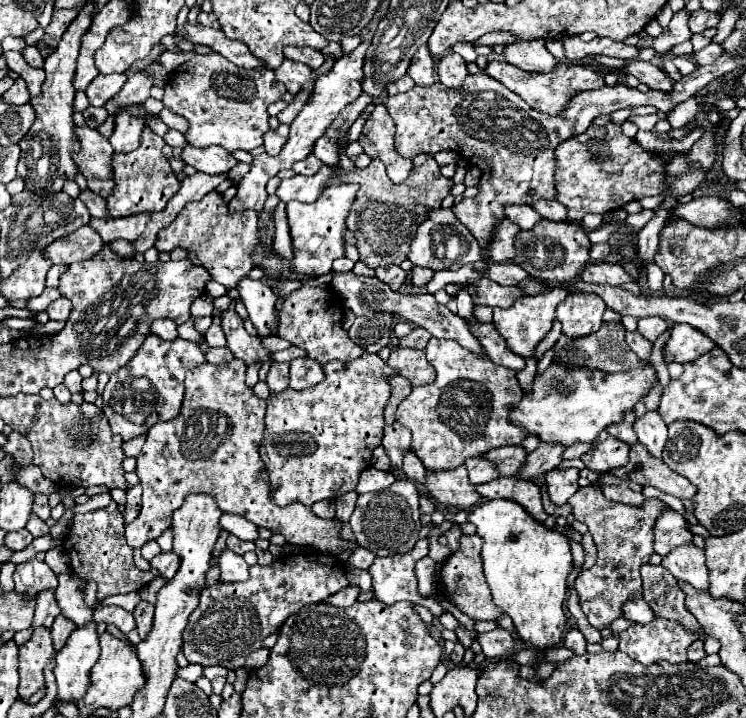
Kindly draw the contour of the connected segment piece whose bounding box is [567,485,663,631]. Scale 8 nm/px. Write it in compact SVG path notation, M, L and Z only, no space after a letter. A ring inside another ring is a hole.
M581 487L569 501L571 515L589 527L589 533L597 545L597 563L581 571L575 589L581 599L581 609L587 615L589 623L595 629L609 627L611 621L621 617L623 603L631 597L641 597L641 579L639 567L649 563L653 553L653 523L657 515L663 511L661 499L647 499L643 507L629 507L603 497L603 493L595 487Z

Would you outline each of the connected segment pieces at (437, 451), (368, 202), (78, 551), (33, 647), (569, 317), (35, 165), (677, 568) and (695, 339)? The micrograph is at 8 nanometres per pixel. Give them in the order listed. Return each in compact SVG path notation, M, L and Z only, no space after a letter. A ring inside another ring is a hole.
M431 339L427 361L435 367L437 379L431 385L415 387L399 405L397 421L411 429L413 453L431 471L455 469L469 457L477 457L493 447L521 445L525 433L507 421L509 409L519 403L521 387L515 371L493 365L487 357L467 351L451 339Z
M429 157L423 165L413 167L411 175L401 183L395 185L389 181L385 173L385 165L379 159L371 159L371 163L363 169L341 169L343 175L331 175L329 185L337 183L357 183L363 185L355 195L355 205L347 215L347 229L357 237L355 247L359 249L359 261L367 267L387 267L387 265L401 265L411 247L411 239L419 229L419 223L427 219L431 209L437 209L441 201L453 187L451 179L445 179L439 173L439 165L433 157Z
M111 501L105 509L75 515L71 531L69 531L69 535L63 543L63 547L69 555L71 569L77 575L81 575L81 579L93 579L97 583L99 603L109 595L141 591L149 581L153 581L153 579L160 576L160 573L154 568L143 571L135 567L133 549L125 543L123 529L125 529L123 517L117 509L117 503Z
M39 627L33 631L33 637L27 645L19 647L19 697L29 699L35 691L45 685L43 667L49 659L55 657L51 643L51 631Z
M573 293L557 307L557 319L563 325L563 333L571 339L595 333L603 323L605 303L597 295Z
M91 3L85 5L79 17L63 33L57 49L45 59L47 79L43 81L41 95L31 97L31 107L35 109L35 123L31 125L27 135L19 141L21 159L17 165L17 175L25 179L25 189L37 195L59 193L63 189L63 183L69 179L75 179L75 173L79 171L71 159L71 153L79 149L79 143L75 141L75 135L73 135L73 127L75 127L73 123L73 97L75 97L73 75L75 75L75 63L79 55L81 37L91 25L91 11L93 11Z
M687 543L683 547L675 547L669 555L663 557L661 565L675 577L685 583L691 583L695 589L709 589L709 573L705 567L705 553L703 549Z
M673 325L671 327L671 337L663 349L665 363L687 363L695 361L699 355L711 351L715 343L707 339L703 333L691 329L689 325Z

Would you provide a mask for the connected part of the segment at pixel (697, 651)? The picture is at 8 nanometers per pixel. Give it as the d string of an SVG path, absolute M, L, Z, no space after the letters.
M697 639L695 643L691 643L689 645L689 651L687 651L687 659L691 661L691 663L699 663L701 659L705 659L707 657L707 653L705 653L705 649L703 649L703 641L701 639Z

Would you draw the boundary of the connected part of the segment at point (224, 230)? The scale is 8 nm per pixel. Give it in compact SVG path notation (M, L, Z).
M211 191L201 201L187 203L177 219L157 233L155 249L171 253L173 249L181 247L189 253L195 253L201 259L201 265L211 273L217 283L225 285L225 289L235 289L239 285L239 279L243 279L255 267L251 255L255 253L259 241L257 221L257 213L250 209L231 215L223 195Z

